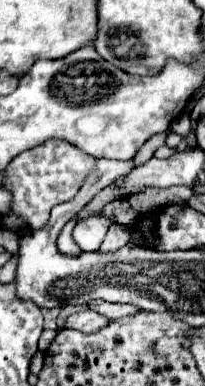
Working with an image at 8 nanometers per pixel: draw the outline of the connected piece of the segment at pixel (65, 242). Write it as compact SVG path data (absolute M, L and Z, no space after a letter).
M74 215L74 217L64 225L62 233L58 235L58 249L60 249L60 253L70 255L70 257L78 257L78 255L82 253L82 251L78 249L78 245L74 243L74 239L72 239L72 229L74 229L74 225L76 225L80 219L82 219L82 215Z

